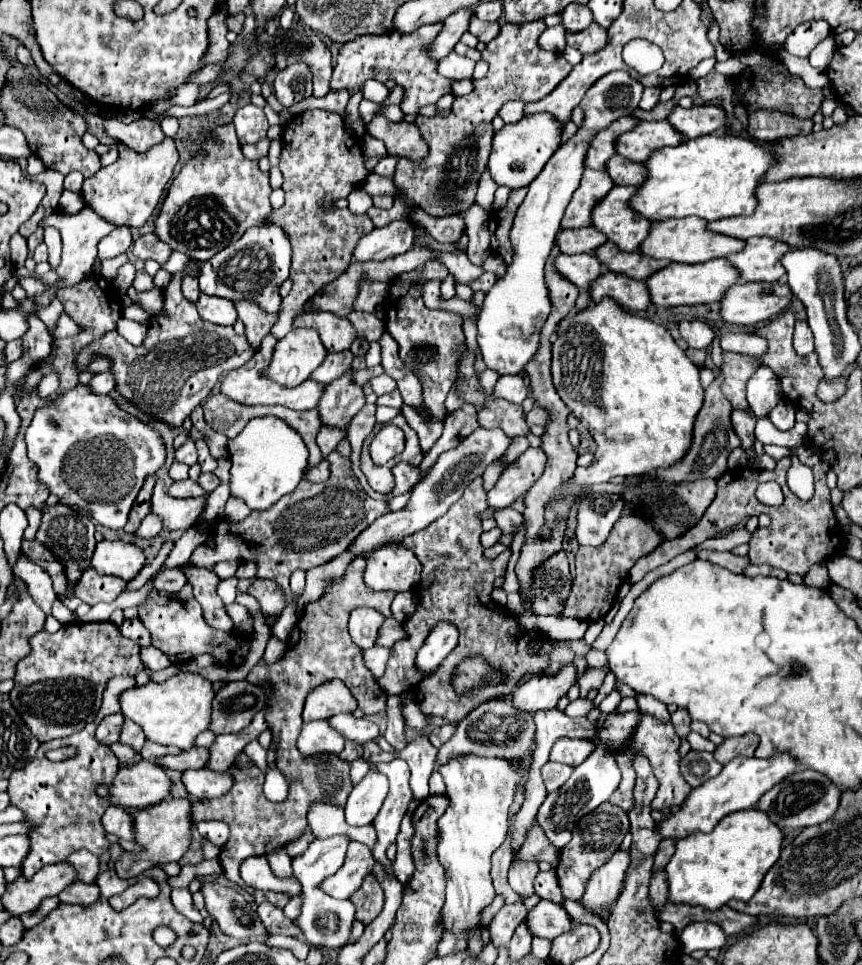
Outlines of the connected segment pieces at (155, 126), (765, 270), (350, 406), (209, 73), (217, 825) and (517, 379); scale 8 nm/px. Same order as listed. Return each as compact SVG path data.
M104 116L104 118L106 118L104 122L106 132L136 152L146 152L148 148L164 140L164 132L160 128L160 122L156 120L142 118L130 124L122 124L114 116Z
M748 238L746 248L738 254L726 256L738 270L744 282L774 282L786 274L786 268L778 258L788 254L792 248L784 242L774 242L774 238Z
M352 370L344 372L340 378L331 382L318 403L322 416L322 424L338 426L342 430L348 428L352 416L364 406L364 392L352 380Z
M208 64L208 66L204 66L198 74L194 74L194 78L190 78L190 82L204 86L204 84L212 82L212 78L216 78L218 74L220 74L220 66L216 66L216 64Z
M202 821L197 823L195 827L203 837L210 840L219 849L226 844L230 836L228 825L221 821Z
M518 374L500 376L498 384L494 388L494 396L504 398L514 404L522 404L522 400L526 400L526 396L528 396L528 388L526 388L524 378Z

